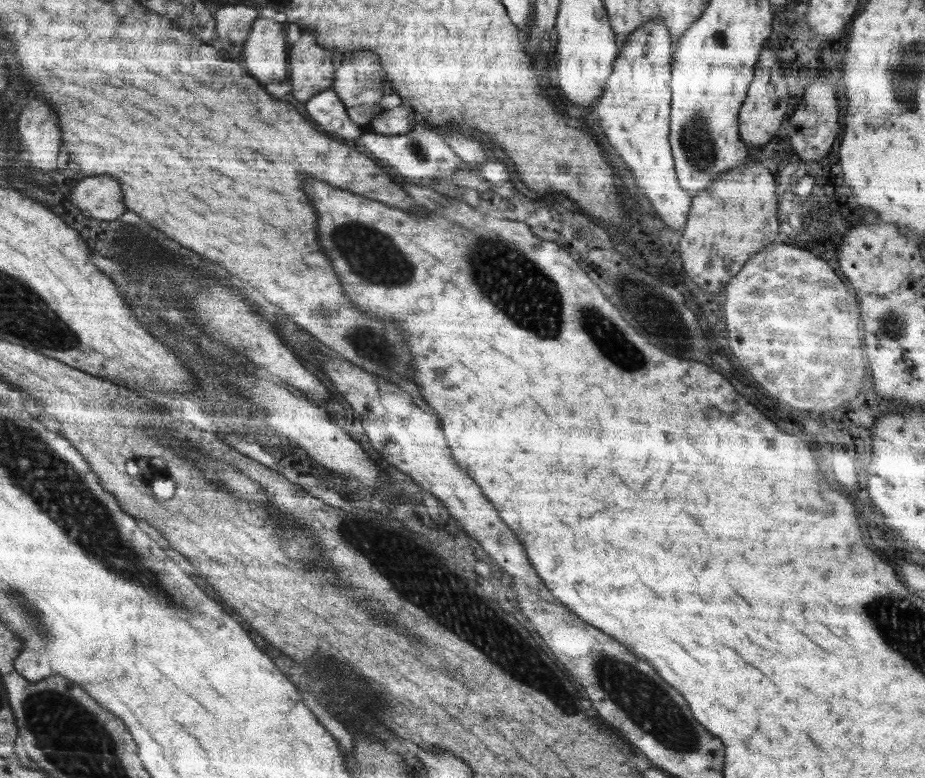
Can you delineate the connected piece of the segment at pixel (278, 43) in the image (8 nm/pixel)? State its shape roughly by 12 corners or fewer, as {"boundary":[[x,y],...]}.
{"boundary":[[258,17],[241,62],[262,86],[288,74],[282,24]]}

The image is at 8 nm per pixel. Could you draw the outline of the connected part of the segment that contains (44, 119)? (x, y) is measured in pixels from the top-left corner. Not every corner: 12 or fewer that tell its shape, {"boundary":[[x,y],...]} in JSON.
{"boundary":[[46,102],[18,120],[18,156],[30,168],[56,168],[62,132]]}

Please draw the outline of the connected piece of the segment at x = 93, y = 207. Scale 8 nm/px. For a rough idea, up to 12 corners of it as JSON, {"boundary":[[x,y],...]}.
{"boundary":[[84,178],[72,192],[82,214],[112,220],[126,212],[118,180]]}

